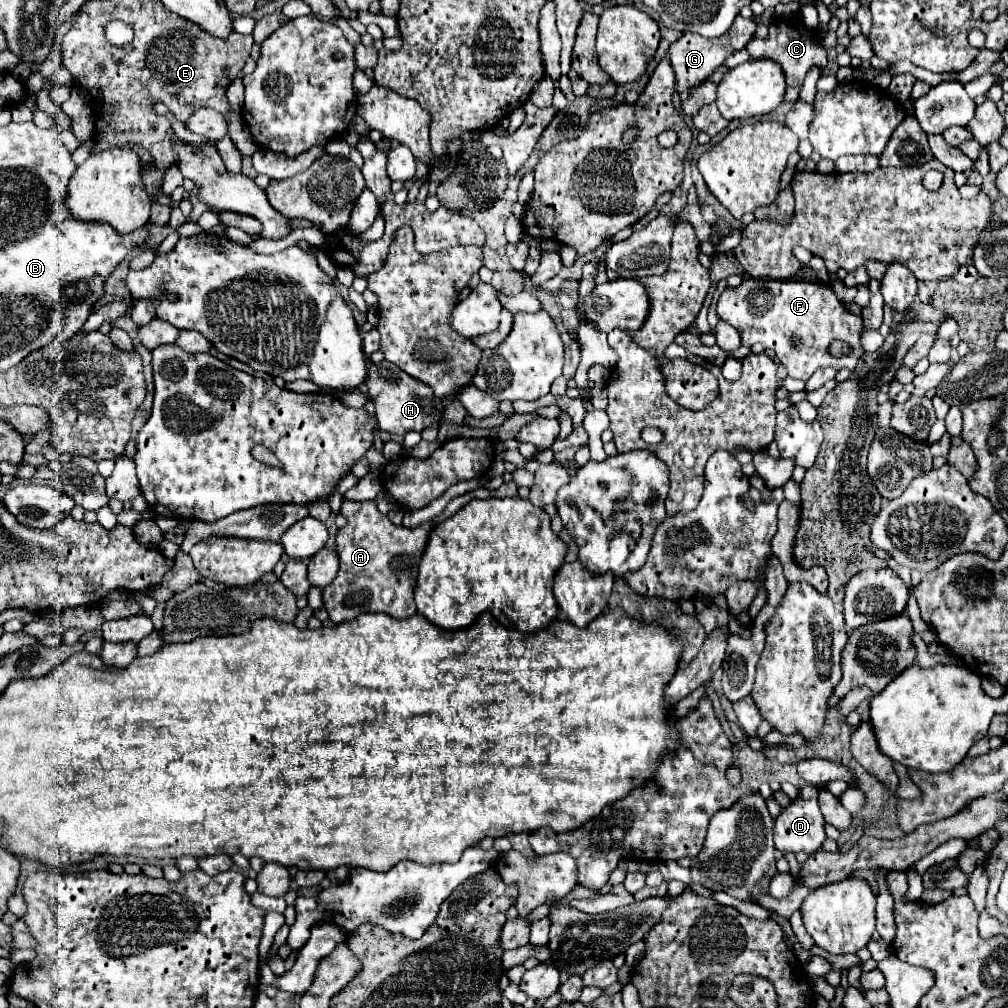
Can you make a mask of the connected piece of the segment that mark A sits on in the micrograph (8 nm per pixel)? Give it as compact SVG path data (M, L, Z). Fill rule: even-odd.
M343 499L341 515L347 517L347 525L337 531L337 555L339 573L327 589L323 589L323 607L329 619L337 625L351 621L361 613L387 613L395 619L407 619L417 613L413 601L415 575L419 569L421 555L425 551L433 521L425 521L415 529L393 525L387 515L381 515L375 501L349 501ZM393 589L395 597L389 605L383 605L381 591Z

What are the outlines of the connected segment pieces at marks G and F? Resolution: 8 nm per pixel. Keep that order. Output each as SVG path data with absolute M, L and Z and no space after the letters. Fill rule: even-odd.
M741 15L735 17L731 29L723 35L723 37L717 37L717 39L705 39L701 37L699 33L685 33L679 41L675 41L669 49L669 57L671 57L671 67L673 67L673 73L675 73L675 79L677 79L677 91L683 93L685 89L693 89L697 85L701 85L719 65L725 63L725 59L735 53L737 49L743 49L749 39L753 37L757 29L757 23L751 21L751 19L743 19Z
M745 279L739 287L727 287L721 293L717 301L717 315L721 321L733 325L739 331L743 345L751 347L755 343L763 343L765 347L773 349L793 379L807 381L821 367L853 371L857 359L865 353L861 347L861 317L849 313L835 297L831 287L823 283ZM795 333L801 337L801 345L791 341ZM835 339L851 341L853 351L849 357L833 359L827 353L829 343Z

